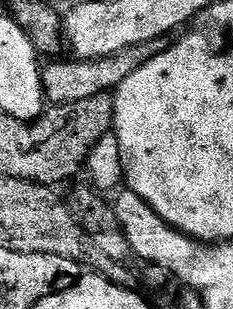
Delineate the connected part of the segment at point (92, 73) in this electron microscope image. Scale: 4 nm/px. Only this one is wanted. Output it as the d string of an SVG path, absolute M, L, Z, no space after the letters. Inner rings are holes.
M152 39L143 45L128 47L119 53L108 55L102 59L76 58L72 61L73 63L46 62L40 68L44 97L50 104L56 105L58 103L84 101L87 97L116 92L118 85L125 83L127 77L131 77L131 73L135 73L135 69L149 67L151 57L164 56L166 54L165 45L167 45L165 39Z

